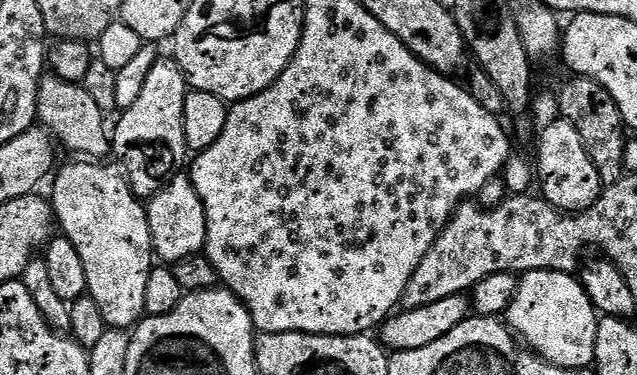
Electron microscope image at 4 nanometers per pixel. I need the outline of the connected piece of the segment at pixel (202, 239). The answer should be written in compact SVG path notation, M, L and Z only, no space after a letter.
M176 174L146 205L151 231L151 246L156 257L168 265L190 256L198 256L207 247L207 219L205 206L193 186L190 175Z

